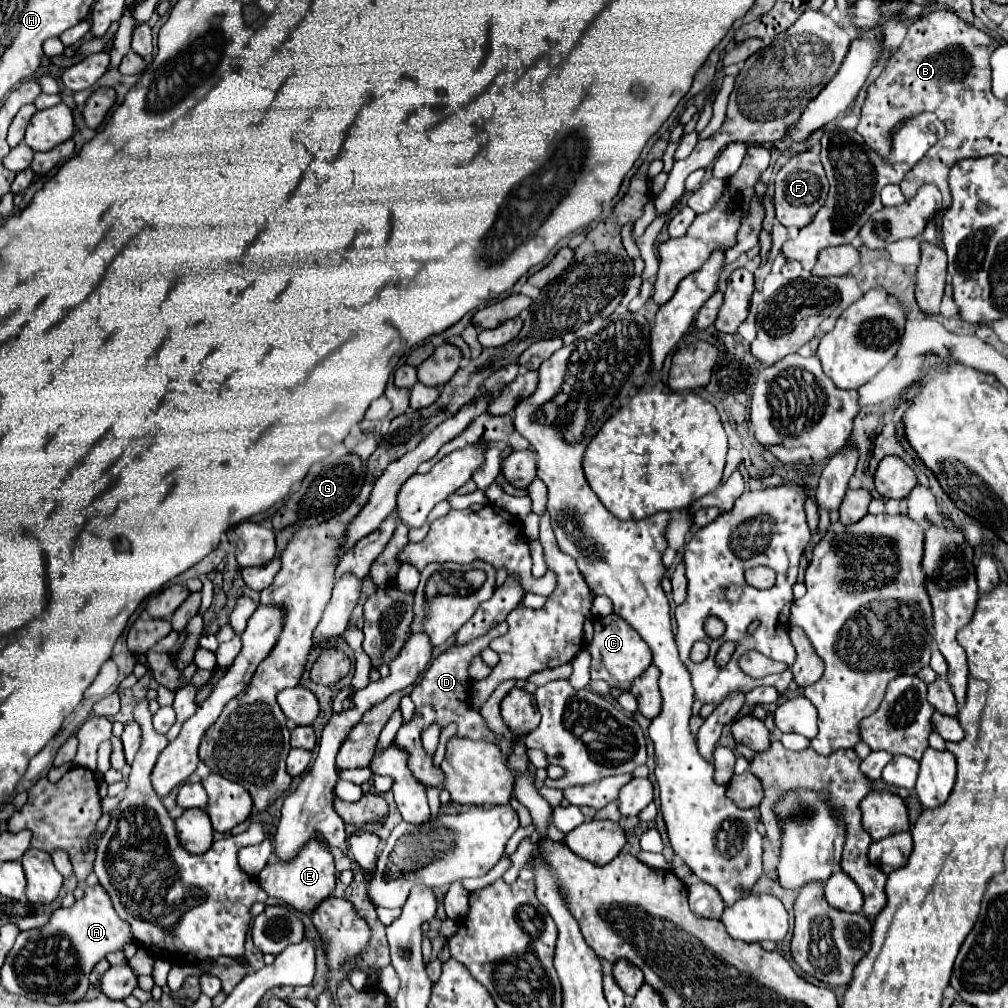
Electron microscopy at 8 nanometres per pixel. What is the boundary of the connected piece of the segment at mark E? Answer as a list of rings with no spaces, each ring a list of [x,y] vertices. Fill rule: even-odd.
[[[315,833],[291,861],[267,863],[265,869],[259,873],[259,885],[265,889],[267,895],[283,899],[297,911],[313,911],[313,907],[319,905],[319,901],[323,901],[325,897],[329,897],[329,893],[335,889],[335,861],[327,847],[329,845],[325,843],[323,835]]]

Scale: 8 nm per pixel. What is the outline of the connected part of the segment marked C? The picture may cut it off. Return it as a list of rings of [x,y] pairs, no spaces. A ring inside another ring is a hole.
[[[615,613],[607,617],[599,617],[593,621],[593,641],[589,643],[587,651],[591,653],[591,679],[603,679],[611,687],[629,689],[633,679],[639,677],[651,665],[651,649],[639,637],[635,629],[631,629],[621,617]]]

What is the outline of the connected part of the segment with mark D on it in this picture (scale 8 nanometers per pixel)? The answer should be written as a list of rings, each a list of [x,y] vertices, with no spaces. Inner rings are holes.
[[[504,621],[495,626],[489,633],[481,637],[477,637],[475,641],[471,641],[469,645],[463,645],[463,647],[453,647],[449,651],[445,651],[443,655],[439,655],[431,667],[425,671],[425,677],[419,681],[419,685],[413,687],[411,691],[411,699],[415,703],[415,715],[413,715],[413,721],[409,725],[403,725],[395,739],[393,739],[393,745],[403,749],[407,755],[409,755],[409,771],[413,773],[413,777],[423,783],[425,787],[441,787],[445,783],[445,773],[441,771],[441,767],[433,765],[433,757],[427,755],[427,751],[423,751],[423,743],[421,743],[421,733],[437,723],[441,729],[447,727],[449,723],[455,723],[457,725],[457,733],[455,737],[469,737],[473,741],[487,741],[487,743],[495,743],[499,745],[503,735],[497,735],[493,733],[489,727],[487,727],[487,721],[477,713],[477,711],[471,711],[471,699],[469,699],[469,665],[471,665],[471,659],[475,655],[479,655],[481,651],[489,646],[491,640],[504,635],[508,631],[508,624]]]

